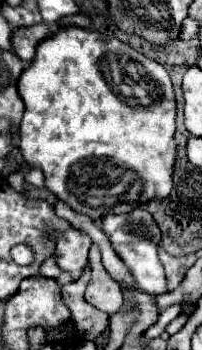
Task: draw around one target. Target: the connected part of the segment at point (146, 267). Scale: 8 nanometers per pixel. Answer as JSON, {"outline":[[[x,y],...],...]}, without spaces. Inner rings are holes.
{"outline":[[[137,207],[129,215],[107,215],[107,217],[103,217],[101,227],[109,235],[111,245],[115,247],[119,257],[123,257],[123,261],[127,261],[127,267],[131,269],[131,273],[135,273],[135,279],[139,281],[139,287],[145,293],[157,297],[157,295],[163,295],[163,293],[169,291],[167,281],[165,281],[163,265],[157,257],[157,247],[159,247],[159,241],[161,241],[161,233],[159,233],[159,227],[155,225],[153,217],[149,213],[145,213],[145,207]]]}

